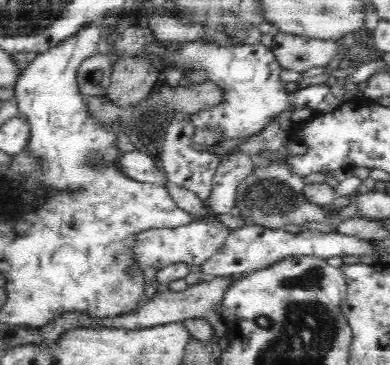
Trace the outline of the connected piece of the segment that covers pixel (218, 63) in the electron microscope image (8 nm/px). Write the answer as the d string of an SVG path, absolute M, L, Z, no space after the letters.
M145 21L134 23L122 33L119 32L116 39L108 45L105 56L112 68L123 59L137 59L154 64L160 72L165 69L176 69L183 75L190 75L204 71L210 82L217 83L226 90L226 103L214 109L193 113L194 125L198 128L222 126L228 132L228 139L254 135L261 131L270 119L285 111L289 105L316 112L316 108L329 92L329 86L322 80L303 90L287 92L279 79L282 67L275 60L272 50L260 42L232 45L232 43L208 41L203 38L185 43L160 41Z

